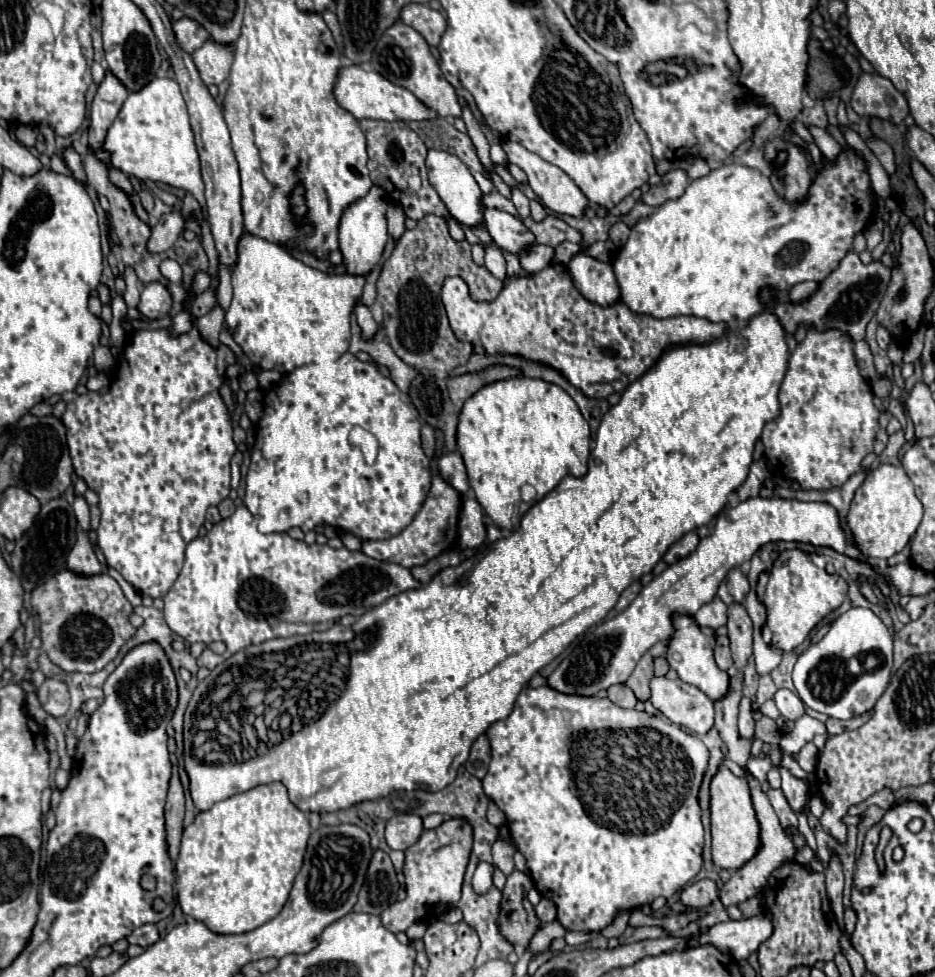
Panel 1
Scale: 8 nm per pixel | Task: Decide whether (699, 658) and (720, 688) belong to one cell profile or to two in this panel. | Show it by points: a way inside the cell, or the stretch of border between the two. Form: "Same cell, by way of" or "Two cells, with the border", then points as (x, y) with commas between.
Same cell, by way of (711, 672)

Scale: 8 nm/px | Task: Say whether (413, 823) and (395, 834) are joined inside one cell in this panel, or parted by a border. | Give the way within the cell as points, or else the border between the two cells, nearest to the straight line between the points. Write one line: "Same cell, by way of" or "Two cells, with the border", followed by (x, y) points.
Same cell, by way of (404, 836)

